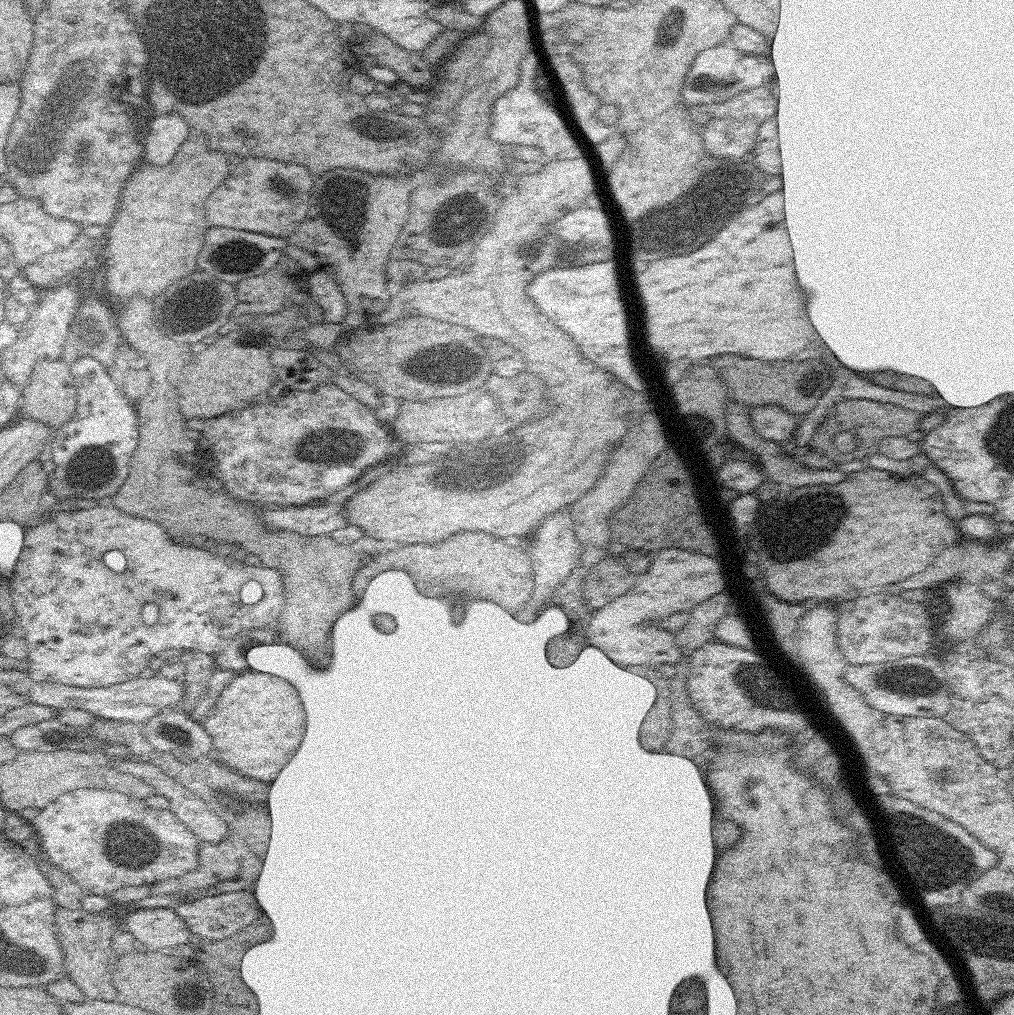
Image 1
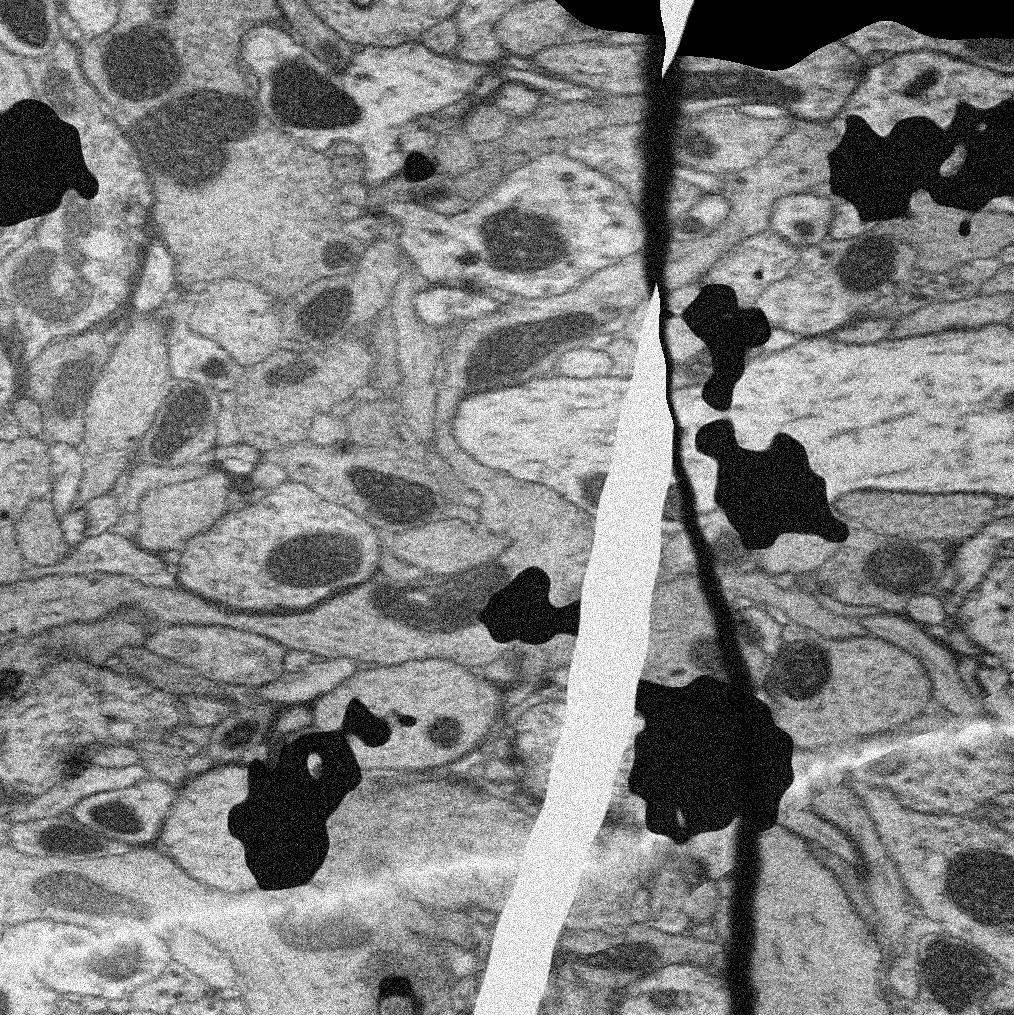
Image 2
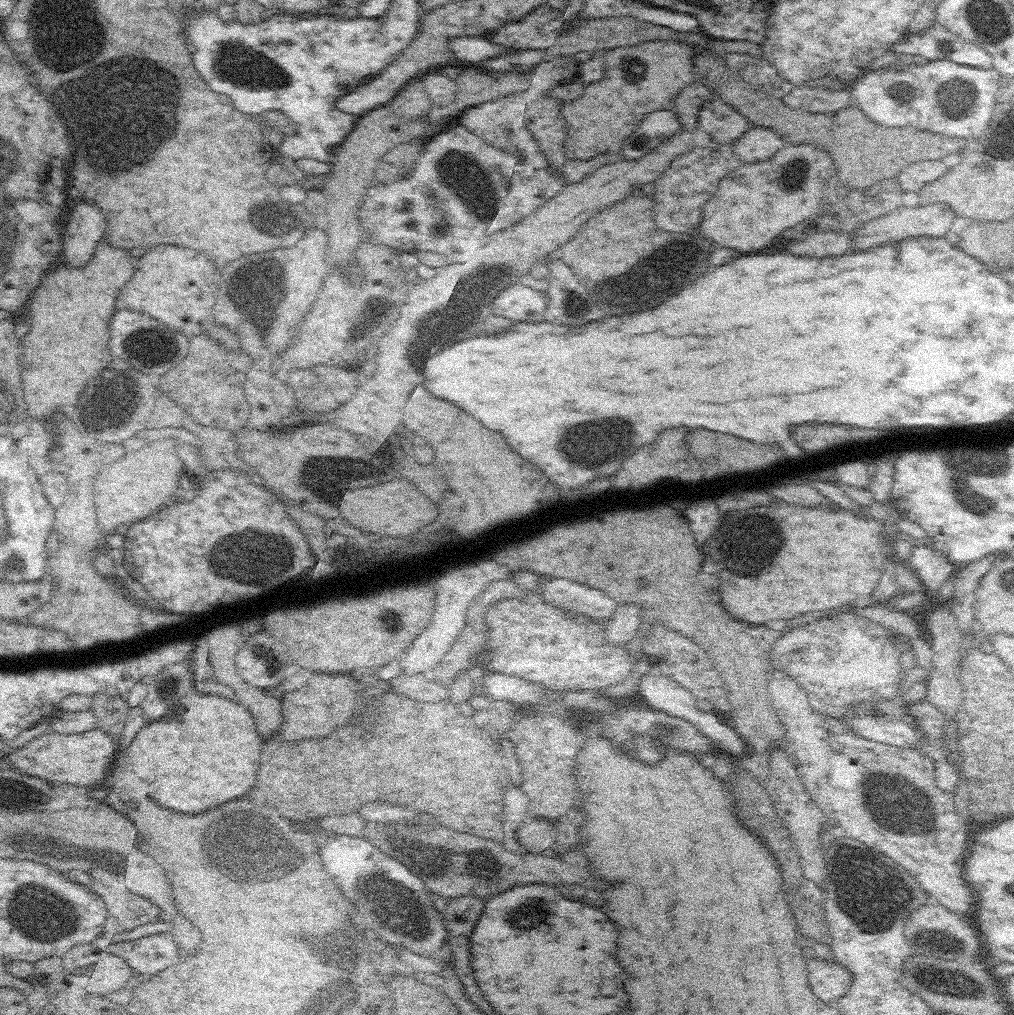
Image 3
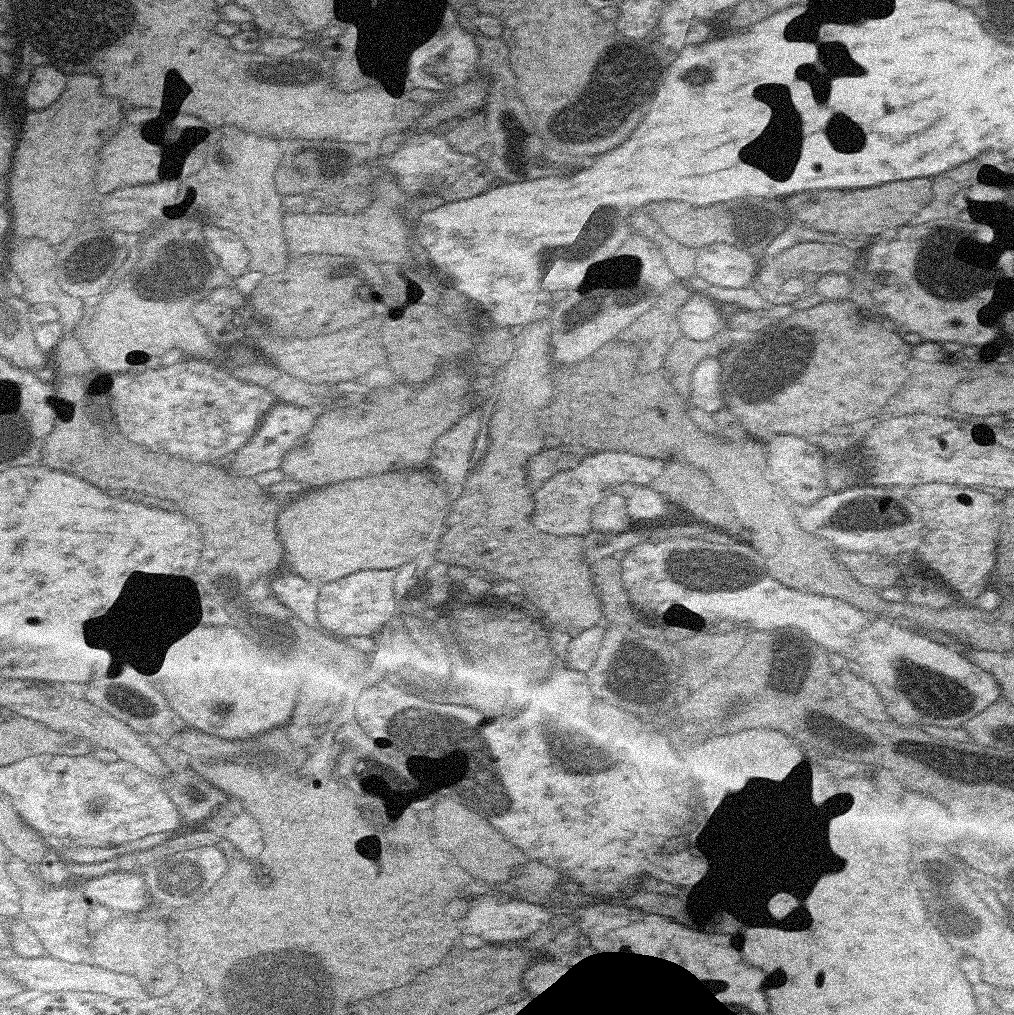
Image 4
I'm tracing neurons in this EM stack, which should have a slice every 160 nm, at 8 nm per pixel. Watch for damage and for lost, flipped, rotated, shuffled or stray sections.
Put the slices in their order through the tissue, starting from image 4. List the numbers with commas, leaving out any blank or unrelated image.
4, 1, 3, 2

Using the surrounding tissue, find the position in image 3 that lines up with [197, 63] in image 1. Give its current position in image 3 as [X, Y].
[118, 145]

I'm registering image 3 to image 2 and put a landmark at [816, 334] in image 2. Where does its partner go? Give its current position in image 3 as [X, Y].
[747, 259]

